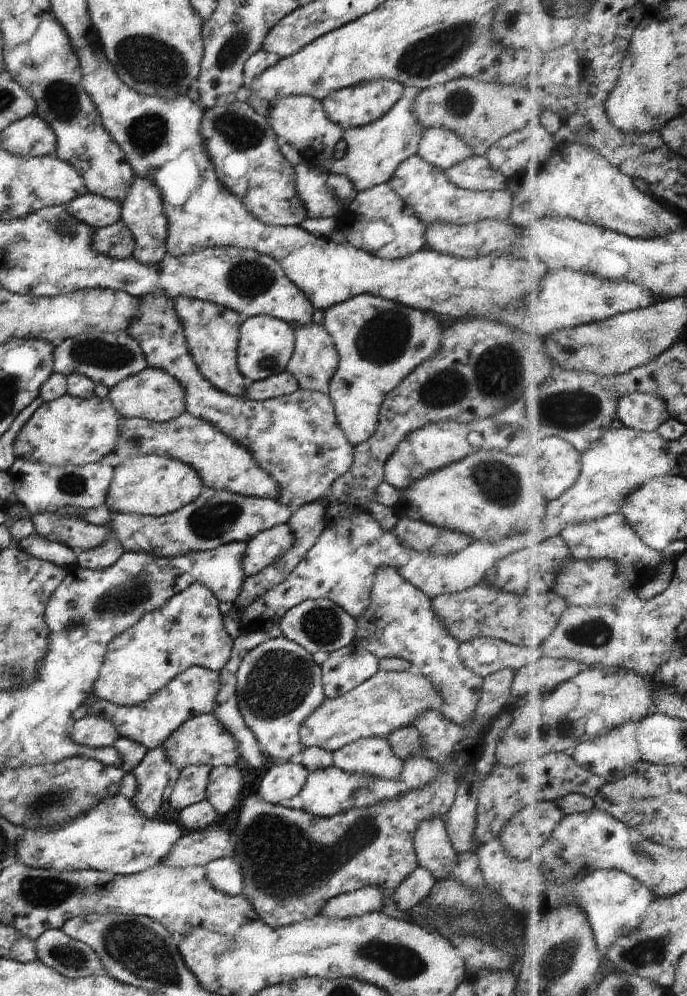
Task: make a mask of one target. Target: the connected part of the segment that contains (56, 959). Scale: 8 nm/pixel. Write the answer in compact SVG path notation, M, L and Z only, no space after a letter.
M62 929L43 932L34 942L36 960L62 976L77 979L104 972L96 952L82 941L66 936Z

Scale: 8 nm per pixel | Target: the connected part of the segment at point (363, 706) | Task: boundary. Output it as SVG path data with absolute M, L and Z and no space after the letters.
M379 670L372 678L363 682L354 690L350 690L348 694L342 694L342 696L335 699L326 698L322 702L322 706L318 706L310 714L310 718L306 718L306 722L302 724L300 740L304 747L319 746L333 753L361 738L388 738L395 730L412 726L412 722L424 712L430 712L430 710L442 712L440 710L442 702L444 702L442 698L444 696L438 692L438 688L426 676L422 676L418 672L411 670L402 672Z

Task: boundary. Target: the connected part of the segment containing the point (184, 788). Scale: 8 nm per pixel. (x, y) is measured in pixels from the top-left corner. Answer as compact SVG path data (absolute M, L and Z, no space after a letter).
M188 766L181 770L169 797L170 806L180 812L191 804L204 801L210 770L211 766Z

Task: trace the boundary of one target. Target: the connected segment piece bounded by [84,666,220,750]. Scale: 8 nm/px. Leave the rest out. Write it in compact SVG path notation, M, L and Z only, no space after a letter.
M193 666L174 680L170 680L162 690L154 692L144 704L138 706L116 706L110 701L84 700L88 706L88 713L96 718L104 718L114 724L120 737L126 737L148 750L162 747L166 738L170 736L186 720L200 714L213 713L216 708L216 696L220 688L220 674L218 671L208 670L204 667Z

